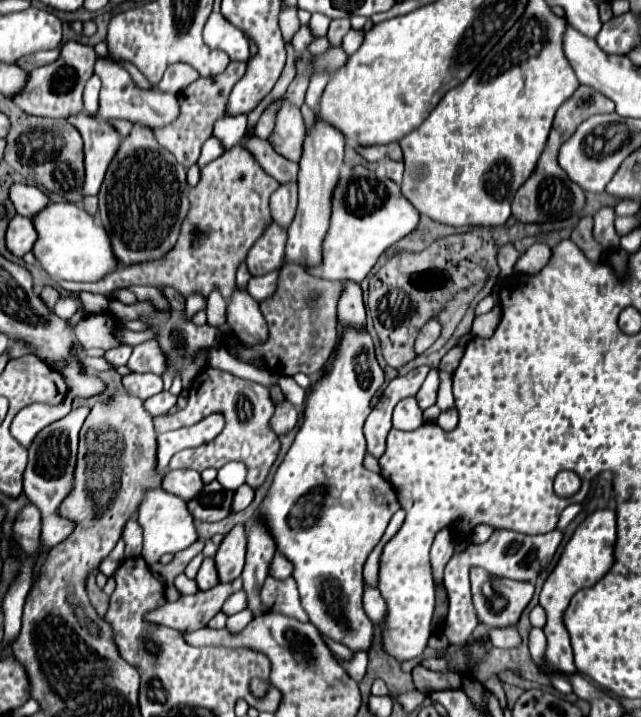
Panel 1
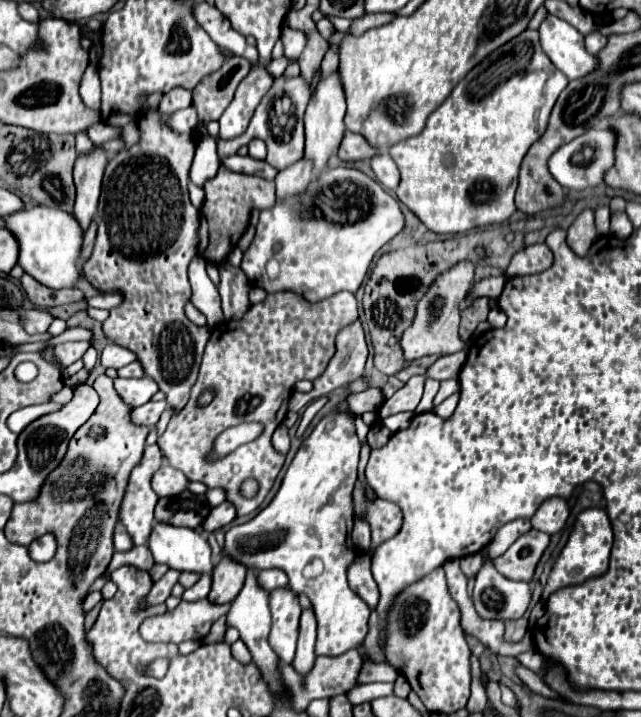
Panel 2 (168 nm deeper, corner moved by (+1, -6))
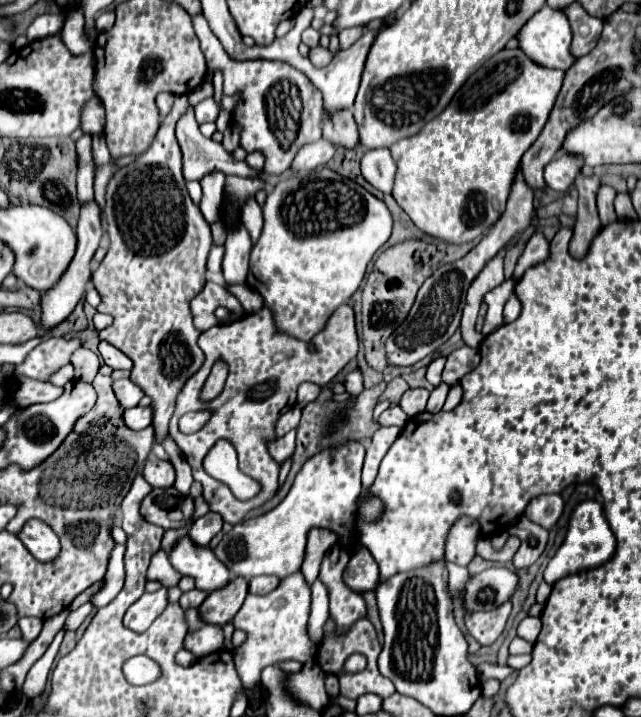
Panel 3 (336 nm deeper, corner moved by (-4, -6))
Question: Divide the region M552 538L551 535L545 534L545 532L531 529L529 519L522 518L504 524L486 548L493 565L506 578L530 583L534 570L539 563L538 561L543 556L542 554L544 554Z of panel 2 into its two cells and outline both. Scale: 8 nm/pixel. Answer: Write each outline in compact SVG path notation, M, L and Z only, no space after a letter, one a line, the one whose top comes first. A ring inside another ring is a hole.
M522 518L516 519L513 522L504 524L494 538L491 541L491 544L487 545L489 557L491 559L498 559L499 556L503 556L506 553L506 550L518 540L518 537L521 534L525 534L531 529L529 519Z
M530 529L492 563L506 578L530 583L538 561L553 537L545 532Z

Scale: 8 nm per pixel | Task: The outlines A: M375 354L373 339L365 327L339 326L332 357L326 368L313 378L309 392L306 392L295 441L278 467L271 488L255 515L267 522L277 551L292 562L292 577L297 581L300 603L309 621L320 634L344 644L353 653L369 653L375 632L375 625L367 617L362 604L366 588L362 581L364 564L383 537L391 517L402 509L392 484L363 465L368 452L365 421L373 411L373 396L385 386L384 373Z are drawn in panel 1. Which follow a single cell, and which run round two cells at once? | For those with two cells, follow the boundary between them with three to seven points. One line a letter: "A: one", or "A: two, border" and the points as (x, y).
A: one

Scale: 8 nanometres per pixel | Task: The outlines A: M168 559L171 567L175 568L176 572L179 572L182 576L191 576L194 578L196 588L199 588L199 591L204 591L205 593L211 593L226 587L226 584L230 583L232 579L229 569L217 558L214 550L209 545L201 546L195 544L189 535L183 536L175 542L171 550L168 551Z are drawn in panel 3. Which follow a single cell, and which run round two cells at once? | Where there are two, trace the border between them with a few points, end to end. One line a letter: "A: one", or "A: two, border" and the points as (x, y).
A: one

